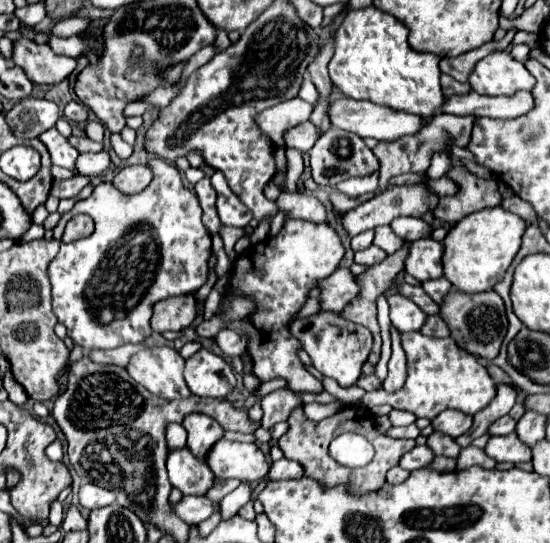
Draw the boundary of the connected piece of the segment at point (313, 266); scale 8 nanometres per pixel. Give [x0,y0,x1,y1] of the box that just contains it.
[228,220,342,394]

